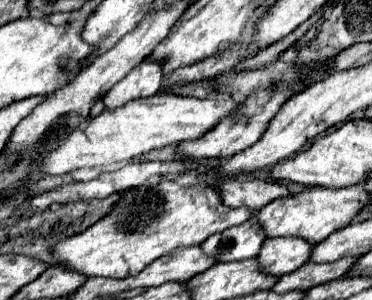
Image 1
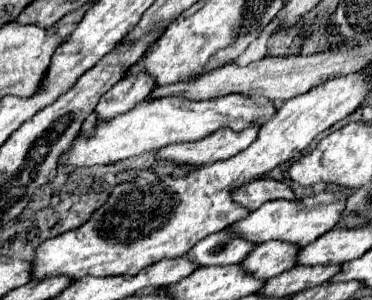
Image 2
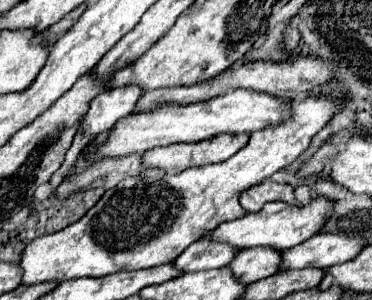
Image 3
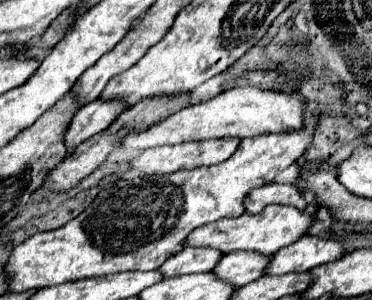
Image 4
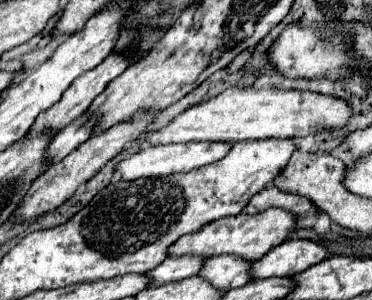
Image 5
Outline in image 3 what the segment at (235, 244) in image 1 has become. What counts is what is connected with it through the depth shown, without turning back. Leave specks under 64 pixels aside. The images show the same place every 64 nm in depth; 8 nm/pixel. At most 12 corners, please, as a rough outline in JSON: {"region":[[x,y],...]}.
{"region":[[200,240],[172,264],[180,272],[226,266],[238,250]]}

